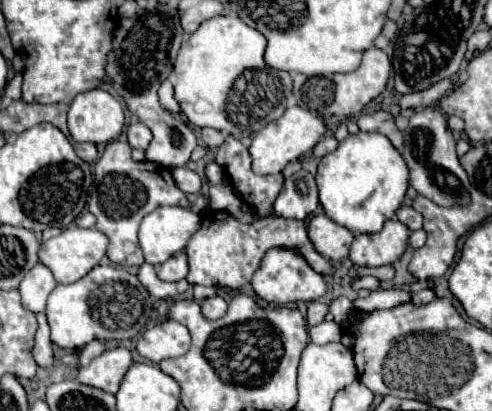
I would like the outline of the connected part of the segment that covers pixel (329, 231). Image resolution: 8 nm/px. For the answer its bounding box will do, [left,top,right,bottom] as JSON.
[308,215,354,261]

